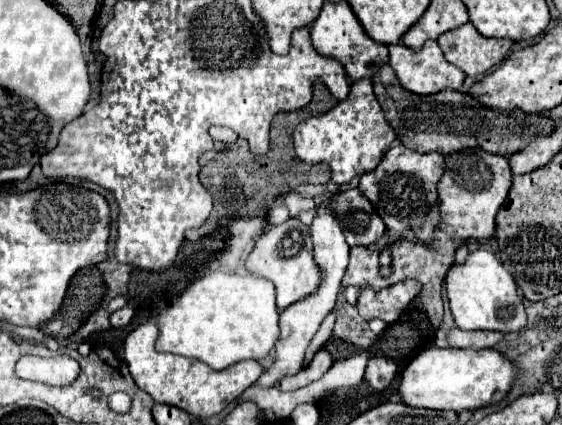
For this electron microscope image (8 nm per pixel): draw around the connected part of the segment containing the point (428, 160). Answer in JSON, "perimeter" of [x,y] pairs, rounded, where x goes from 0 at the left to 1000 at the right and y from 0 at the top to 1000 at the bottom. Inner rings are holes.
{"perimeter":[[[701,336],[680,369],[676,388],[662,407],[648,407],[641,416],[641,449],[662,473],[673,506],[683,515],[690,539],[690,572],[701,572],[705,558],[719,558],[733,544],[733,529],[754,520],[769,478],[776,478],[776,431],[790,388],[790,369],[783,360],[744,360],[715,336]]]}

